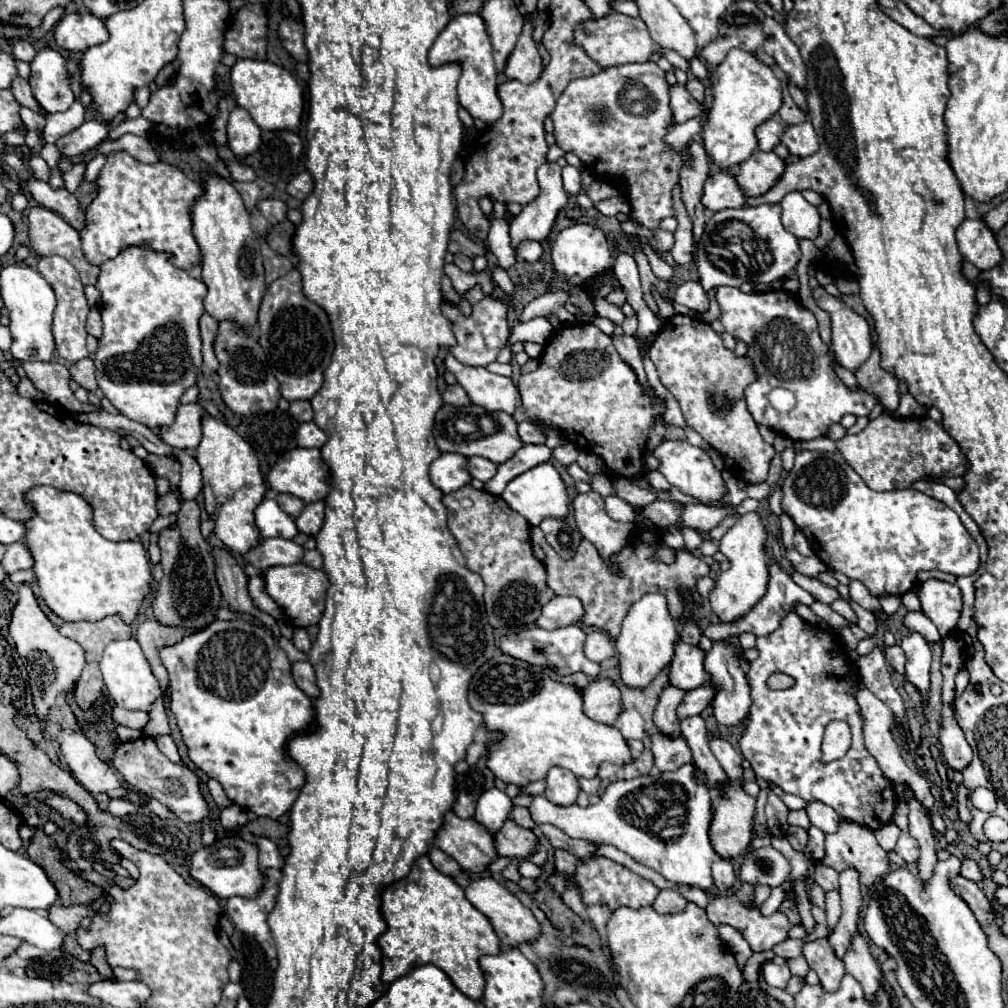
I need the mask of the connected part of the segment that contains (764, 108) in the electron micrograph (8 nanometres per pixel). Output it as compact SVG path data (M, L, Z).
M743 49L729 51L727 59L711 75L713 105L703 127L705 151L717 167L731 169L733 165L743 163L757 149L755 129L779 111L783 103L781 89L781 79L775 69L765 65L755 53Z

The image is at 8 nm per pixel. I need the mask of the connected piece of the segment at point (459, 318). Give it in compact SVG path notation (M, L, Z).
M485 295L479 303L475 303L469 317L463 315L457 305L453 305L449 301L443 301L441 303L441 313L451 323L453 333L457 337L457 345L447 347L445 351L451 353L455 359L459 359L465 365L487 367L489 363L493 363L497 359L499 351L507 345L507 339L509 339L509 333L511 333L509 323L507 323L507 311L509 311L509 303L499 301L497 297L491 297L491 295Z

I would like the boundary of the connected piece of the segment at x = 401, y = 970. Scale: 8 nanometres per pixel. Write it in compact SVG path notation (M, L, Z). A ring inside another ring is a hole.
M428 855L419 857L409 875L395 887L383 891L381 903L387 921L387 933L379 937L383 951L383 983L393 983L411 969L433 963L451 977L461 993L471 999L481 999L485 979L479 967L479 957L497 955L501 951L491 921L467 901L461 885L431 865ZM395 887L401 887L401 891L395 891Z

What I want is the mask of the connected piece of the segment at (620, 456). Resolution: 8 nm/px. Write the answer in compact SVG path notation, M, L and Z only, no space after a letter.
M577 323L559 329L549 347L545 347L539 367L527 375L521 375L519 393L523 407L531 419L541 417L563 431L575 431L573 443L577 447L587 447L591 453L599 455L605 461L607 473L611 477L641 477L645 473L643 455L649 439L649 427L659 415L665 413L665 399L653 395L655 391L651 387L641 387L637 375L633 375L631 367L627 367L627 363L623 363L623 359L615 351L611 337L607 337L591 323Z

